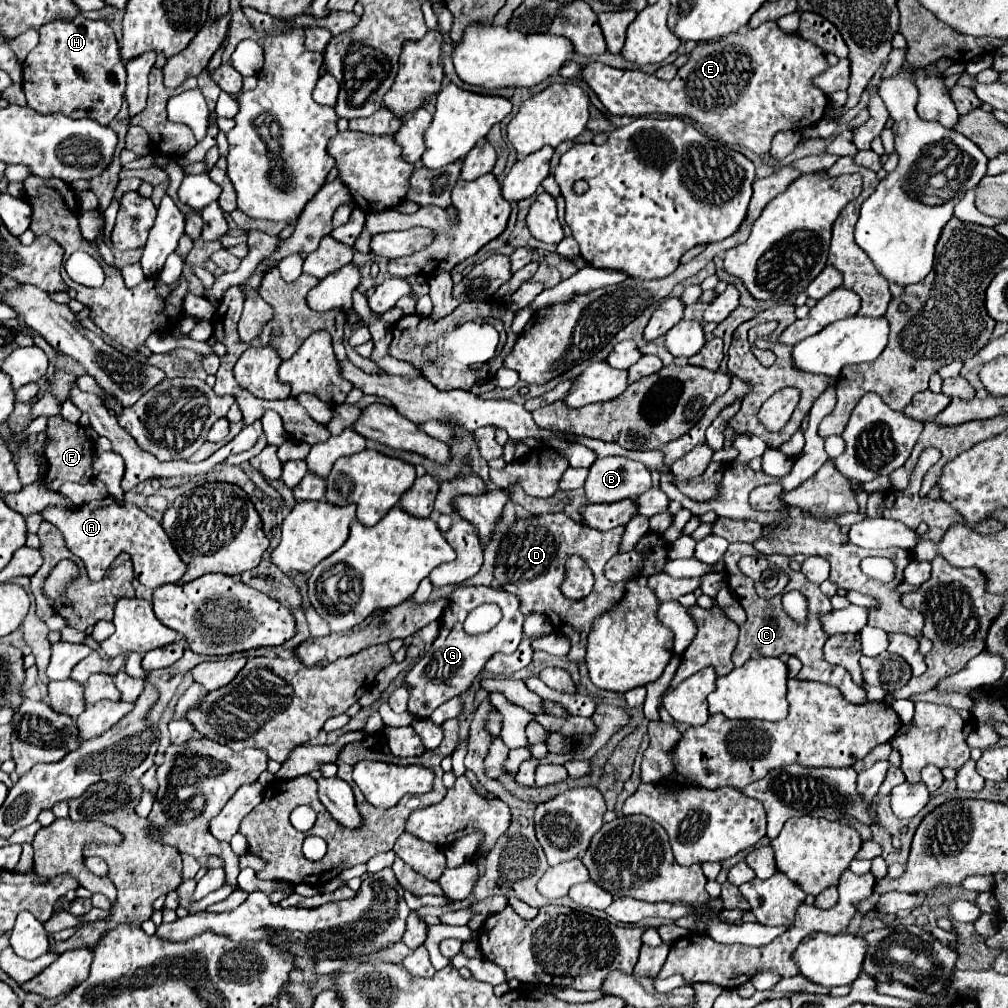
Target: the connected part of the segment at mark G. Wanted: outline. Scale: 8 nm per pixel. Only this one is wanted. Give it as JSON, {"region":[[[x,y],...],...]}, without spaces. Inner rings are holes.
{"region":[[[472,585],[456,587],[448,607],[444,609],[444,613],[440,617],[440,631],[438,631],[436,641],[406,675],[406,683],[412,687],[408,711],[414,713],[416,717],[426,719],[438,705],[442,705],[444,701],[466,691],[494,653],[514,653],[518,649],[518,645],[524,637],[522,623],[524,623],[524,615],[520,611],[520,601],[516,595],[502,591],[502,589],[494,589],[494,587],[472,587]],[[482,603],[500,605],[502,621],[488,633],[468,635],[462,629],[462,623],[464,623],[466,615]]]}

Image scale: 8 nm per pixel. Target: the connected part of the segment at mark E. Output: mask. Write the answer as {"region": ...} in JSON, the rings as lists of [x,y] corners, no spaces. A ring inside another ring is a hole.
{"region":[[[766,21],[756,29],[742,29],[730,33],[718,41],[696,43],[690,51],[684,67],[678,69],[672,81],[660,81],[656,75],[648,75],[642,71],[624,71],[614,69],[602,63],[588,63],[582,69],[582,79],[596,91],[604,107],[612,115],[628,115],[628,117],[644,117],[652,113],[670,115],[670,117],[686,117],[700,125],[700,129],[726,145],[742,145],[762,155],[770,151],[770,141],[780,131],[802,131],[818,123],[824,117],[828,97],[822,89],[814,85],[814,79],[828,69],[826,53],[820,51],[818,45],[796,33],[784,33],[776,21]]]}

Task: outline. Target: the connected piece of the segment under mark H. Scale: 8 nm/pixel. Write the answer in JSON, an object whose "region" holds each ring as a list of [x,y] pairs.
{"region":[[[84,15],[72,21],[52,21],[40,27],[40,43],[24,59],[24,93],[28,105],[40,113],[64,113],[68,117],[88,117],[108,125],[120,111],[126,85],[126,69],[120,59],[120,47],[106,21],[92,21]]]}

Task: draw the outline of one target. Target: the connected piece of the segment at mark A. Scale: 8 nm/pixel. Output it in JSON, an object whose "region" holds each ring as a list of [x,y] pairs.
{"region":[[[104,497],[100,501],[86,503],[74,511],[62,511],[58,507],[48,507],[42,511],[44,519],[56,525],[66,543],[68,549],[82,559],[82,563],[88,569],[88,577],[92,581],[98,581],[104,577],[106,569],[112,565],[112,561],[120,553],[130,553],[134,563],[136,579],[150,589],[156,589],[164,583],[176,583],[176,577],[180,577],[186,569],[182,563],[176,565],[176,549],[166,535],[160,521],[146,515],[142,509],[138,509],[134,503],[128,501],[116,501],[114,497]]]}

